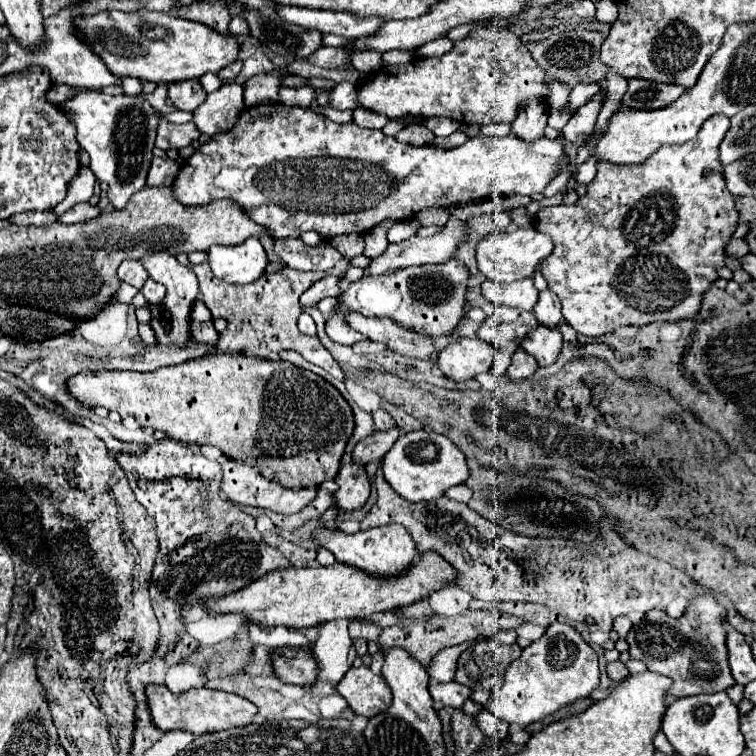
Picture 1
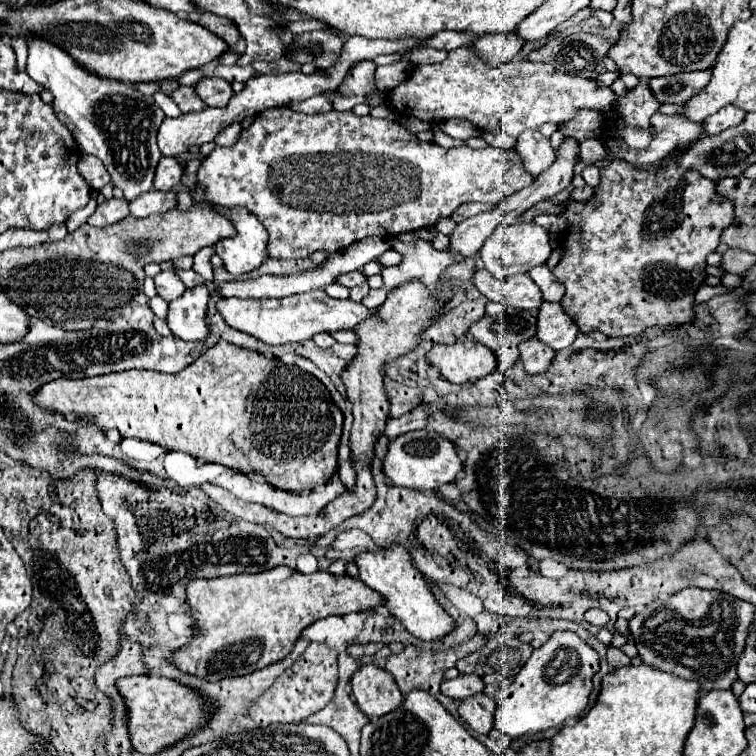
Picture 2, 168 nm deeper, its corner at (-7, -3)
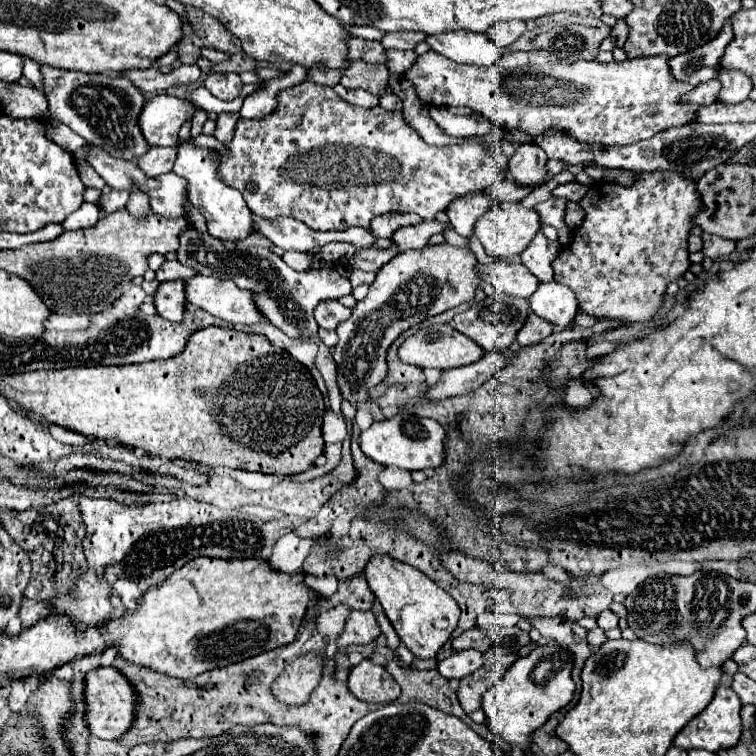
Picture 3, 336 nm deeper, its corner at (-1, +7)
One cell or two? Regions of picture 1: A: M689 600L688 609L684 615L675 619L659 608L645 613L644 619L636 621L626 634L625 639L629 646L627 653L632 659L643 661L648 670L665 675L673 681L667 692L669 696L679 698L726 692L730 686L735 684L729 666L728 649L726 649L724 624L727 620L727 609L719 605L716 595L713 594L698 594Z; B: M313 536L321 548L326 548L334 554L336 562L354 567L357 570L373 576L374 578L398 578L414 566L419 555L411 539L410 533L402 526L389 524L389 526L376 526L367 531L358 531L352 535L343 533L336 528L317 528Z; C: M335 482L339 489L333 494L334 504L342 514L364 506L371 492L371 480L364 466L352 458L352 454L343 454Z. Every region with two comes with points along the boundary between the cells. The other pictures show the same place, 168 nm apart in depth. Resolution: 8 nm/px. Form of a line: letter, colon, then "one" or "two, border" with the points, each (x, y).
A: one
B: one
C: one

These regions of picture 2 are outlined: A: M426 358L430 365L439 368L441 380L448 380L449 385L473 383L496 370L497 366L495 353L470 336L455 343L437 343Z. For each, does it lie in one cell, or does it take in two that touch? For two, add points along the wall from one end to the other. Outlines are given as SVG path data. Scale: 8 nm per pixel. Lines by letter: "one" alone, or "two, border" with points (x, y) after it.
A: one

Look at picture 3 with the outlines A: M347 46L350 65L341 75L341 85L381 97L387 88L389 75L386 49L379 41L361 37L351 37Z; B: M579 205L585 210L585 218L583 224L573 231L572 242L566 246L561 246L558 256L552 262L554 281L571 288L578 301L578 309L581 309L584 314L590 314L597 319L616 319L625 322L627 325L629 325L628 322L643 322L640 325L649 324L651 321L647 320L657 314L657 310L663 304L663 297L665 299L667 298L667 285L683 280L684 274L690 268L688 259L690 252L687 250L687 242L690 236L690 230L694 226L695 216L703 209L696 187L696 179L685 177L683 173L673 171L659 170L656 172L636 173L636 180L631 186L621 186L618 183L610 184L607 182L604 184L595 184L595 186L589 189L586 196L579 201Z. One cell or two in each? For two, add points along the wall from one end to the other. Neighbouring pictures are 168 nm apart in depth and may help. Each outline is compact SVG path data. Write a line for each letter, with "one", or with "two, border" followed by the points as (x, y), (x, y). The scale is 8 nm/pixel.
A: two, border (350, 61), (359, 58), (370, 63), (382, 63), (385, 65)
B: one

